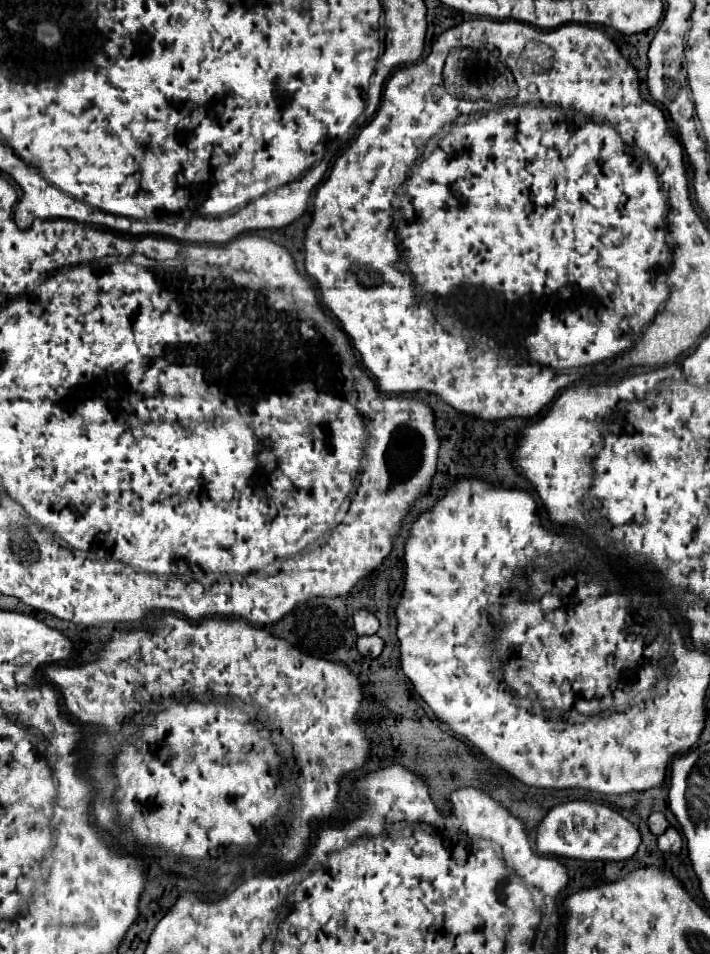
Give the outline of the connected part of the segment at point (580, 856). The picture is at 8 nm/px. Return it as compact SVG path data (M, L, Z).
M572 800L554 806L536 830L536 850L540 854L574 860L628 860L636 854L640 842L640 830L630 820L610 806L590 800Z

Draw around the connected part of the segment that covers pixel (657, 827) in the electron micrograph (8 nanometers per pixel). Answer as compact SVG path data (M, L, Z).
M652 812L648 818L648 824L650 824L650 832L656 836L660 836L668 828L668 820L662 812Z

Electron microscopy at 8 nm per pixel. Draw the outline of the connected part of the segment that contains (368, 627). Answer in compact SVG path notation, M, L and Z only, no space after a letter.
M356 610L354 612L354 630L358 636L362 634L376 634L378 630L378 618L368 610Z

